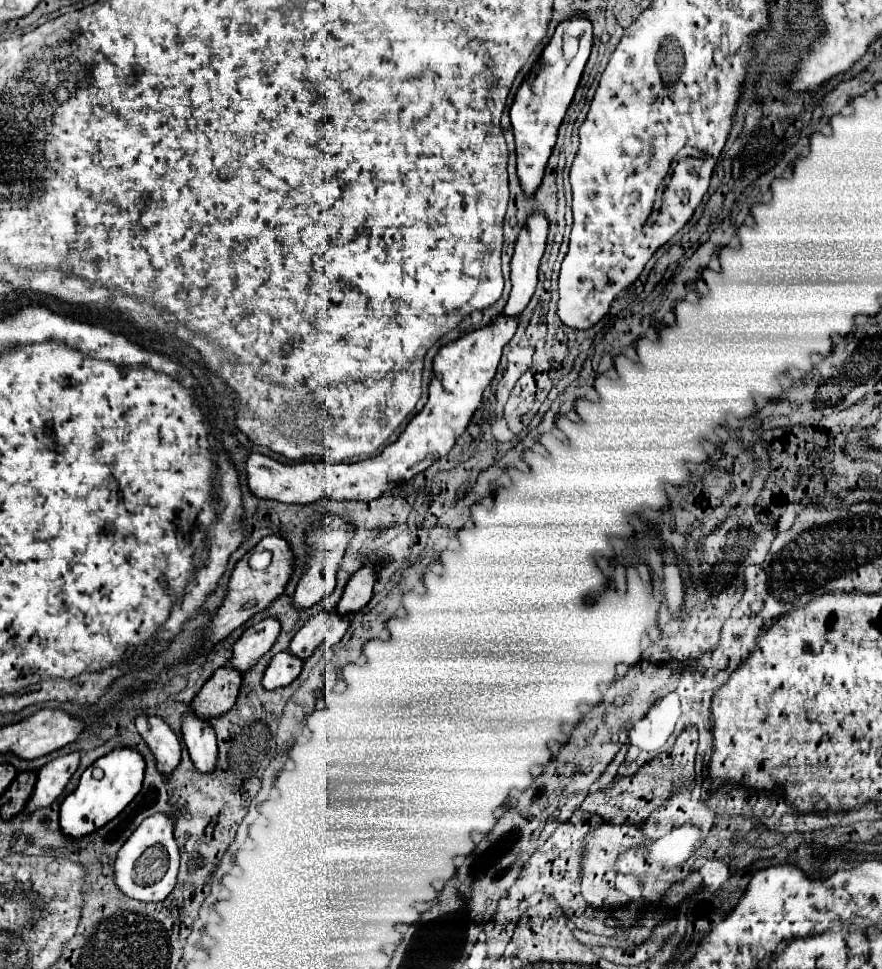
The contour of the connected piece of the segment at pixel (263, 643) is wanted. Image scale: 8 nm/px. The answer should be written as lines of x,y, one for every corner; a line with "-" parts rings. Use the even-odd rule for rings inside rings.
265,617
257,625
249,627
233,645
231,665
235,665
235,669
239,669
241,673
249,671
255,665
255,661
259,661
259,657
263,657
263,653
271,649
279,633
281,623
275,617

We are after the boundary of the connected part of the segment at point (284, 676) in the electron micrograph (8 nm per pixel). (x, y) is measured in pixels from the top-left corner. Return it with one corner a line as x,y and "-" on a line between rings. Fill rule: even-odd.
289,651
277,653
271,659
271,663
265,671
265,677
263,677
265,689
277,689
277,687
289,685
301,673
301,667
303,667
303,661
299,657
295,657
293,653
289,653

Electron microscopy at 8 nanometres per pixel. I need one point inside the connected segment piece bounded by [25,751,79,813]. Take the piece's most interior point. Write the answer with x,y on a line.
52,778

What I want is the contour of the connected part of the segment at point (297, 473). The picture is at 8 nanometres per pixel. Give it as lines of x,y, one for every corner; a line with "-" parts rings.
497,315
487,327
443,345
433,359
433,379
429,383
427,405
411,419
399,439
383,449
381,455
353,465
333,465
327,461
285,465
261,453
249,453
245,459
249,491
259,499
275,499
297,505
309,505
321,497
341,501
373,501
397,483
425,471
435,459
445,457
451,451
455,439
469,425
473,411
483,399
483,391
497,373
501,351
511,341
517,327
519,315

